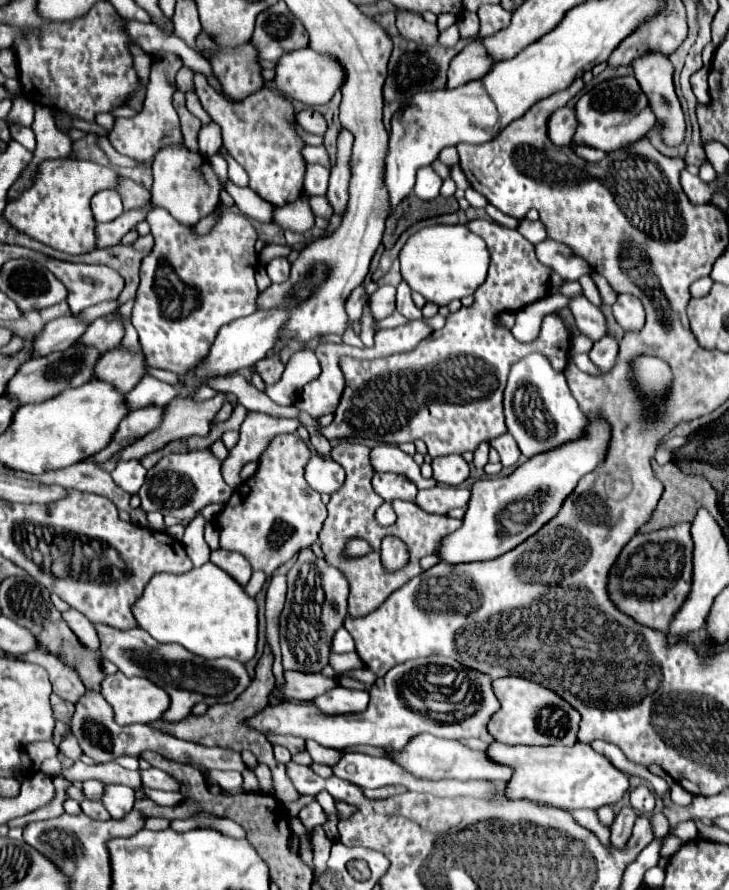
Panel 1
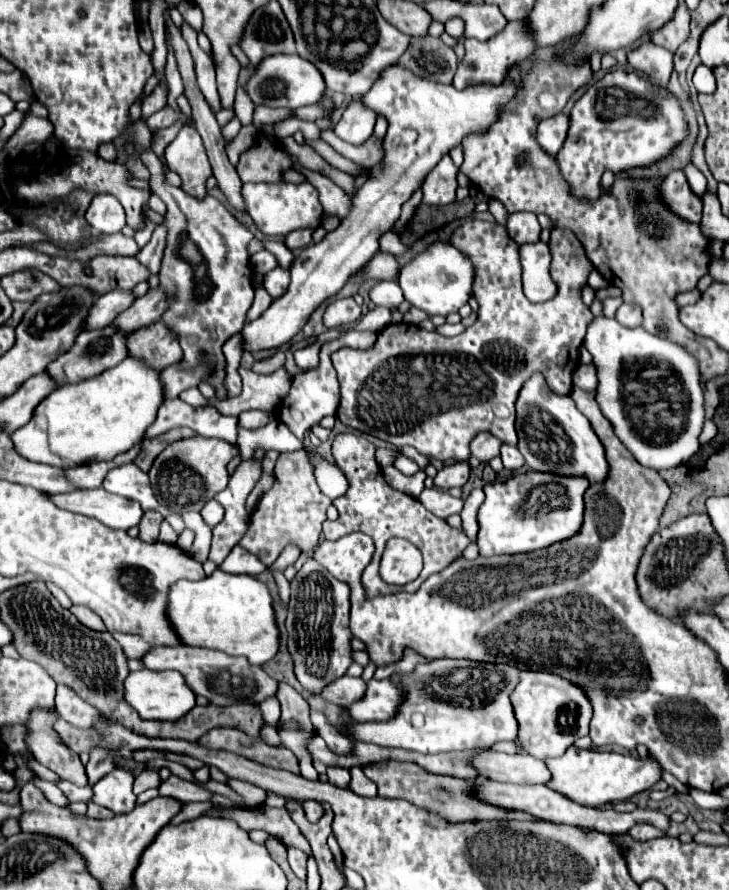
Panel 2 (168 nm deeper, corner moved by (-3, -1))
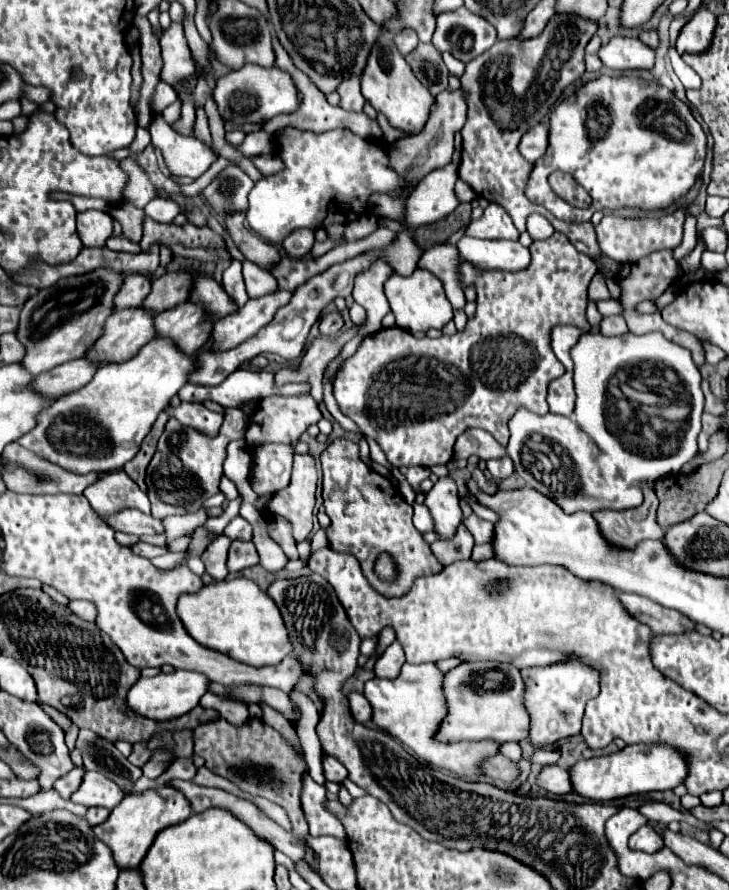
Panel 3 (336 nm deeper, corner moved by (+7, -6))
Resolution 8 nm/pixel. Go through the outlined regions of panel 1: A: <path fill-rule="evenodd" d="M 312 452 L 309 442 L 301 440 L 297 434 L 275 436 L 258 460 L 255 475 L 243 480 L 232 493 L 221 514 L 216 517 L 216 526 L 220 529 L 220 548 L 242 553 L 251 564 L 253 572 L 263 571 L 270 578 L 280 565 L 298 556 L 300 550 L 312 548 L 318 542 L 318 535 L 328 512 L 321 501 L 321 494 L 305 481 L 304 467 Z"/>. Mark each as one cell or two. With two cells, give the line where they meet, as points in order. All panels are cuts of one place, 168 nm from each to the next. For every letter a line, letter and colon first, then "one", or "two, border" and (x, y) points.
A: one

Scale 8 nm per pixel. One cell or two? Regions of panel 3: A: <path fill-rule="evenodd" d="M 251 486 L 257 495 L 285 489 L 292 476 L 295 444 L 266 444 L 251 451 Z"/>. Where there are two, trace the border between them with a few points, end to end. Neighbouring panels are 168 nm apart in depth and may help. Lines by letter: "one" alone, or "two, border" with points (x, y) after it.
A: one

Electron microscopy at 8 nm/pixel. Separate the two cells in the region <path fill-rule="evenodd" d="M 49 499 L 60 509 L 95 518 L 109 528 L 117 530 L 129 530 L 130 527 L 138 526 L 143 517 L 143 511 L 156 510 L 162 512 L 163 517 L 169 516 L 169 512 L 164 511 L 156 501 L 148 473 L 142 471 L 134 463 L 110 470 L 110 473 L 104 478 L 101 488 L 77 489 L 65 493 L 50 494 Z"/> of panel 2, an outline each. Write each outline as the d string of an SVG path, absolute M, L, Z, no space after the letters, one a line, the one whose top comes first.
M128 463L110 470L104 478L101 487L119 497L128 498L138 502L142 511L156 510L162 512L162 516L169 516L169 512L164 511L163 507L156 501L148 473L142 471L134 463Z
M102 488L50 494L49 499L60 509L95 518L117 530L129 530L130 527L138 526L143 517L138 502L119 497Z

